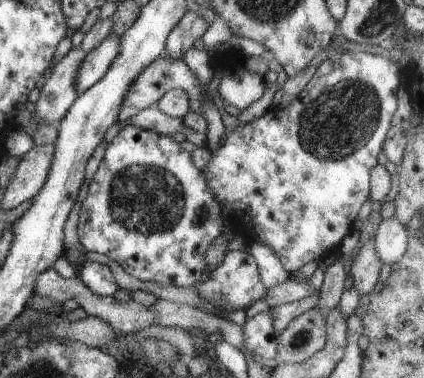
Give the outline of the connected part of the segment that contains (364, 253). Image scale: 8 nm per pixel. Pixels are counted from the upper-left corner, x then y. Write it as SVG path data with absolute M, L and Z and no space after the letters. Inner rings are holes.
M367 238L365 244L357 252L355 260L349 268L349 275L353 279L352 287L361 296L370 293L377 283L377 274L381 268L381 262L373 248L374 238Z

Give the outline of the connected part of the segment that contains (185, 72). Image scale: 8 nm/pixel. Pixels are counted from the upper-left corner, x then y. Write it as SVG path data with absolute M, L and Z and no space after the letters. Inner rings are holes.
M157 56L153 62L149 62L149 64L135 76L135 82L133 82L131 88L127 90L127 94L125 94L125 98L123 98L123 104L121 104L121 110L119 110L119 114L117 114L118 122L124 123L125 120L137 115L142 109L146 109L151 106L151 104L156 103L165 92L174 88L183 90L187 96L189 96L190 112L201 112L203 96L201 96L201 86L197 84L197 78L193 76L193 72L185 66L182 59L165 60L165 58Z

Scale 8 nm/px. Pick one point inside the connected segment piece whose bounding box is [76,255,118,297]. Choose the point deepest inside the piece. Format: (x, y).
(95, 277)

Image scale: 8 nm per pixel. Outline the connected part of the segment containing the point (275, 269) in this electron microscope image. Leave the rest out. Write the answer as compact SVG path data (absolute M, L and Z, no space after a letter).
M255 242L249 247L248 253L255 260L259 279L266 288L277 286L288 279L289 274L281 266L281 262L277 260L275 254L269 250L269 246Z

